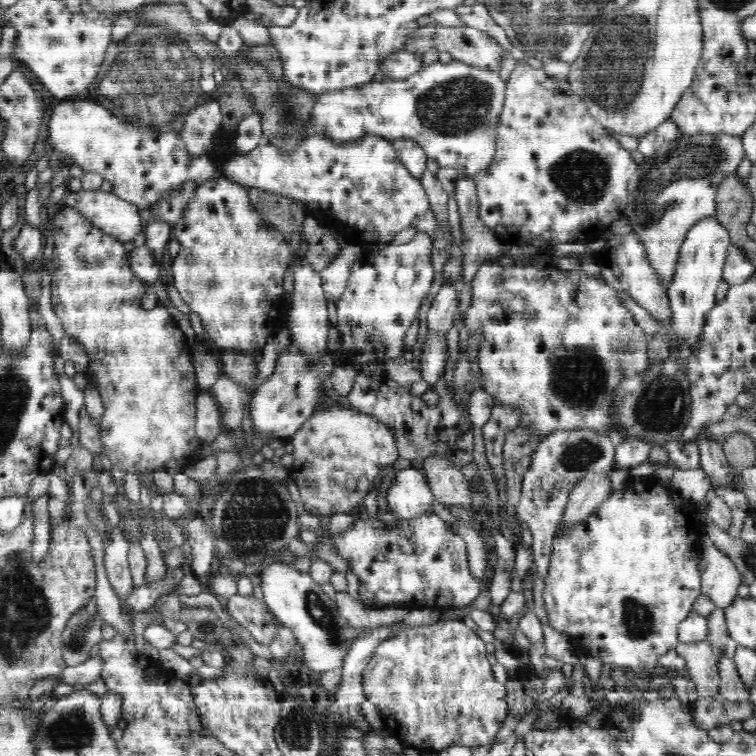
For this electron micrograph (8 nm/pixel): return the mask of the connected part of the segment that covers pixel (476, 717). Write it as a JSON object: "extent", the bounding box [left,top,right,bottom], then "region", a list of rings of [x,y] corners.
{"extent":[363,619,509,752],"region":[[[441,619],[434,624],[409,628],[409,631],[400,632],[378,644],[363,673],[365,698],[380,709],[383,728],[419,752],[437,752],[452,744],[468,747],[487,744],[502,728],[509,707],[505,684],[495,680],[485,649],[486,644],[465,619]]]}

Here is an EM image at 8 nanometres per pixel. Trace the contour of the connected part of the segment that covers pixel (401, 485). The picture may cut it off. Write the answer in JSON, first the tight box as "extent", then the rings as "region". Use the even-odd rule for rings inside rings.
{"extent":[387,466,434,519],"region":[[[412,466],[398,472],[387,492],[389,510],[400,519],[413,519],[430,511],[434,499],[425,472]]]}

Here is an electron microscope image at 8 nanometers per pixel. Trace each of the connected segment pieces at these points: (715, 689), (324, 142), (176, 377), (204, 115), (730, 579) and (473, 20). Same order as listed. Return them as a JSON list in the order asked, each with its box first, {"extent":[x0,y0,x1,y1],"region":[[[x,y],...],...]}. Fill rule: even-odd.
[{"extent":[674,640,720,697],"region":[[[707,640],[704,642],[690,642],[678,644],[674,649],[680,657],[686,660],[684,673],[688,673],[690,680],[696,685],[698,697],[716,696],[719,692],[720,656],[714,652]]]},{"extent":[223,134,438,248],"region":[[[323,134],[310,135],[294,149],[283,154],[278,147],[264,142],[249,153],[232,157],[225,166],[223,176],[242,187],[255,187],[302,203],[309,213],[318,214],[317,218],[327,228],[335,228],[339,238],[346,243],[376,248],[390,244],[399,232],[414,227],[417,232],[424,232],[433,242],[438,238],[436,214],[432,213],[429,199],[422,184],[406,169],[399,160],[391,141],[372,134],[350,144],[336,144]]]},{"extent":[46,207,206,475],"region":[[[65,207],[57,215],[50,217],[46,223],[46,229],[54,237],[54,249],[52,256],[51,273],[51,293],[52,307],[54,313],[60,317],[61,324],[64,328],[64,333],[78,341],[85,349],[89,356],[88,369],[86,376],[89,383],[95,383],[95,388],[100,392],[101,400],[104,404],[103,416],[99,423],[101,427],[101,442],[104,448],[106,458],[110,459],[114,469],[121,470],[126,473],[138,475],[140,472],[154,472],[165,468],[166,462],[172,459],[178,459],[181,464],[181,470],[191,462],[197,461],[200,458],[197,452],[206,442],[200,441],[195,433],[195,418],[196,418],[196,397],[199,391],[197,386],[197,378],[195,368],[190,358],[190,348],[186,346],[186,337],[178,324],[174,322],[172,314],[158,303],[152,310],[144,310],[142,308],[142,298],[150,288],[150,284],[136,277],[134,271],[130,269],[130,261],[128,261],[129,252],[124,248],[124,244],[112,236],[106,234],[102,230],[94,227],[82,213],[77,212],[74,208]]]},{"extent":[181,100,222,157],"region":[[[217,100],[197,105],[187,113],[181,128],[181,137],[188,155],[198,157],[208,154],[213,146],[213,139],[221,128],[220,122],[222,115]]]},{"extent":[699,536,743,608],"region":[[[708,536],[702,542],[699,569],[701,593],[708,596],[716,607],[728,608],[738,597],[738,588],[743,584],[741,572],[734,561],[720,551]]]},{"extent":[454,4,512,55],"region":[[[460,4],[454,8],[454,12],[458,14],[458,19],[464,21],[464,26],[475,28],[482,33],[486,33],[488,37],[492,37],[496,44],[500,45],[506,54],[510,55],[512,44],[510,39],[506,37],[506,32],[502,26],[499,26],[488,13],[486,4],[472,4],[472,6]]]}]

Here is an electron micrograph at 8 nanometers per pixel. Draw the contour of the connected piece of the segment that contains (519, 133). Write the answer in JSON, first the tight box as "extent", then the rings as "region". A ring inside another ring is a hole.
{"extent":[472,61,637,261],"region":[[[518,61],[515,69],[509,76],[505,90],[505,103],[502,114],[500,115],[500,124],[496,128],[496,150],[495,158],[488,168],[483,169],[472,178],[477,190],[479,201],[479,218],[482,223],[490,228],[500,243],[508,247],[507,253],[515,261],[516,259],[535,258],[542,253],[541,248],[552,248],[556,244],[569,243],[577,241],[579,243],[592,242],[594,239],[606,237],[608,228],[612,222],[616,222],[623,215],[629,204],[629,189],[632,175],[637,170],[637,164],[634,162],[631,152],[620,145],[620,142],[608,134],[609,129],[605,129],[588,111],[587,104],[572,92],[571,84],[568,79],[559,80],[553,75],[546,74],[544,69],[530,67],[523,61]]]}

